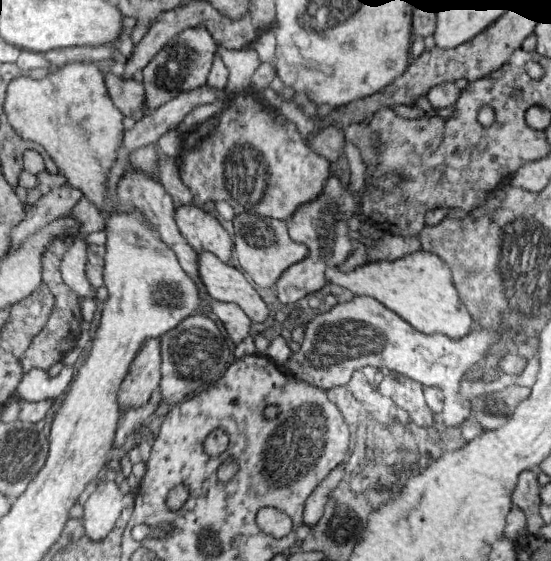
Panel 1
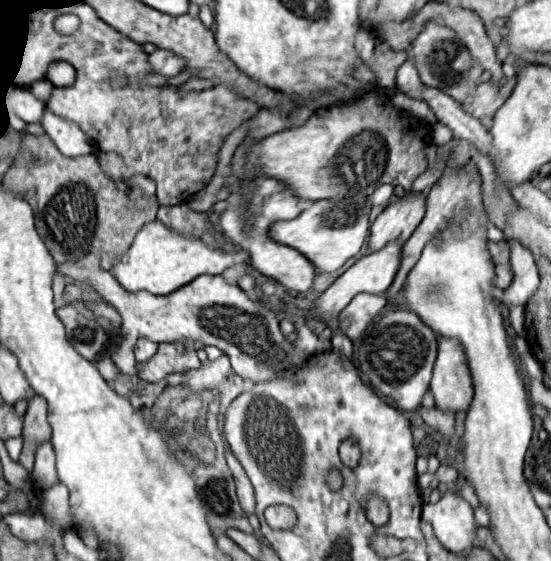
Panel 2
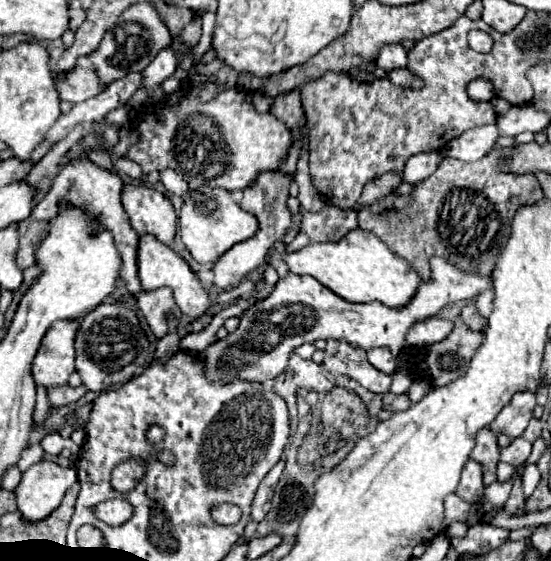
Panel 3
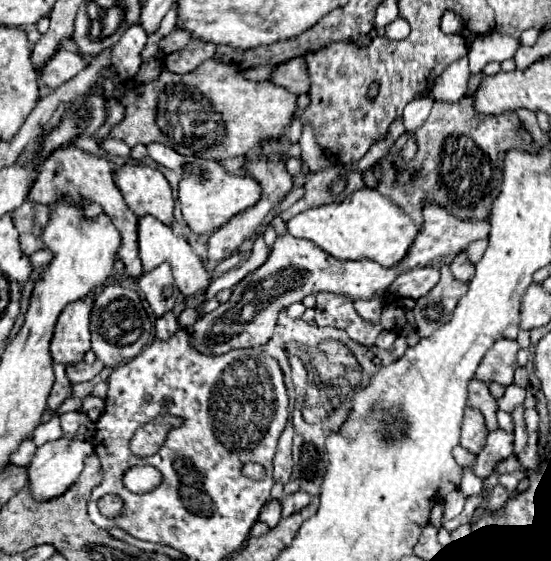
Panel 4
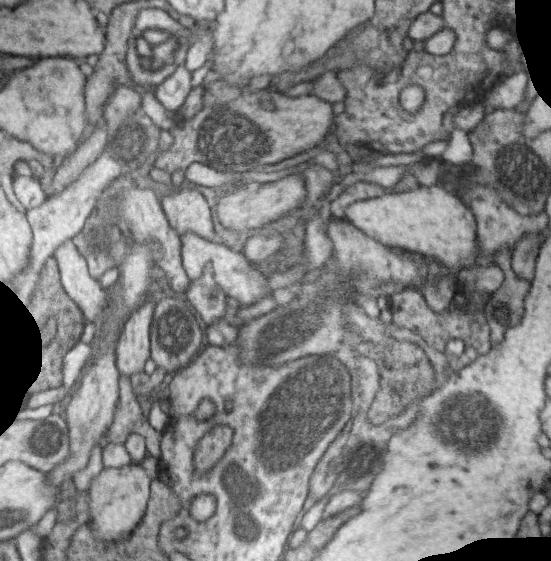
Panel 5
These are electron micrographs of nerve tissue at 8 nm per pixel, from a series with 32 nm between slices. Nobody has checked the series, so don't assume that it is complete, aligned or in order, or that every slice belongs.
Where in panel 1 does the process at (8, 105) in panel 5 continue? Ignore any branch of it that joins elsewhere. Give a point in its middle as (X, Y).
(69, 113)

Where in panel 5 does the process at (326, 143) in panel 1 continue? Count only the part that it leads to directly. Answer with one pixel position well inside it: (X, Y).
(328, 87)

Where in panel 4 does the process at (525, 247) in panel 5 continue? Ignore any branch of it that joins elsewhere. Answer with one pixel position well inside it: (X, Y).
(464, 273)

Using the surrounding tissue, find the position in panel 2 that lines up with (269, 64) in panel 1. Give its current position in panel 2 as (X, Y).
(357, 61)

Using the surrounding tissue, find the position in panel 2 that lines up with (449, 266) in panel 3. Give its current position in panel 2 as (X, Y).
(87, 255)

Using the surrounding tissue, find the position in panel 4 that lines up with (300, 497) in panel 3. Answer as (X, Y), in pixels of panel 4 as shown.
(317, 459)

